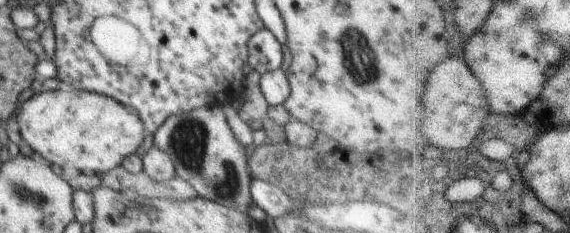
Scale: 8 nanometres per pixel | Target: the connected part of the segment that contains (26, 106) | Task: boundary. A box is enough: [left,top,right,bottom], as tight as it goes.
[16,89,146,174]

